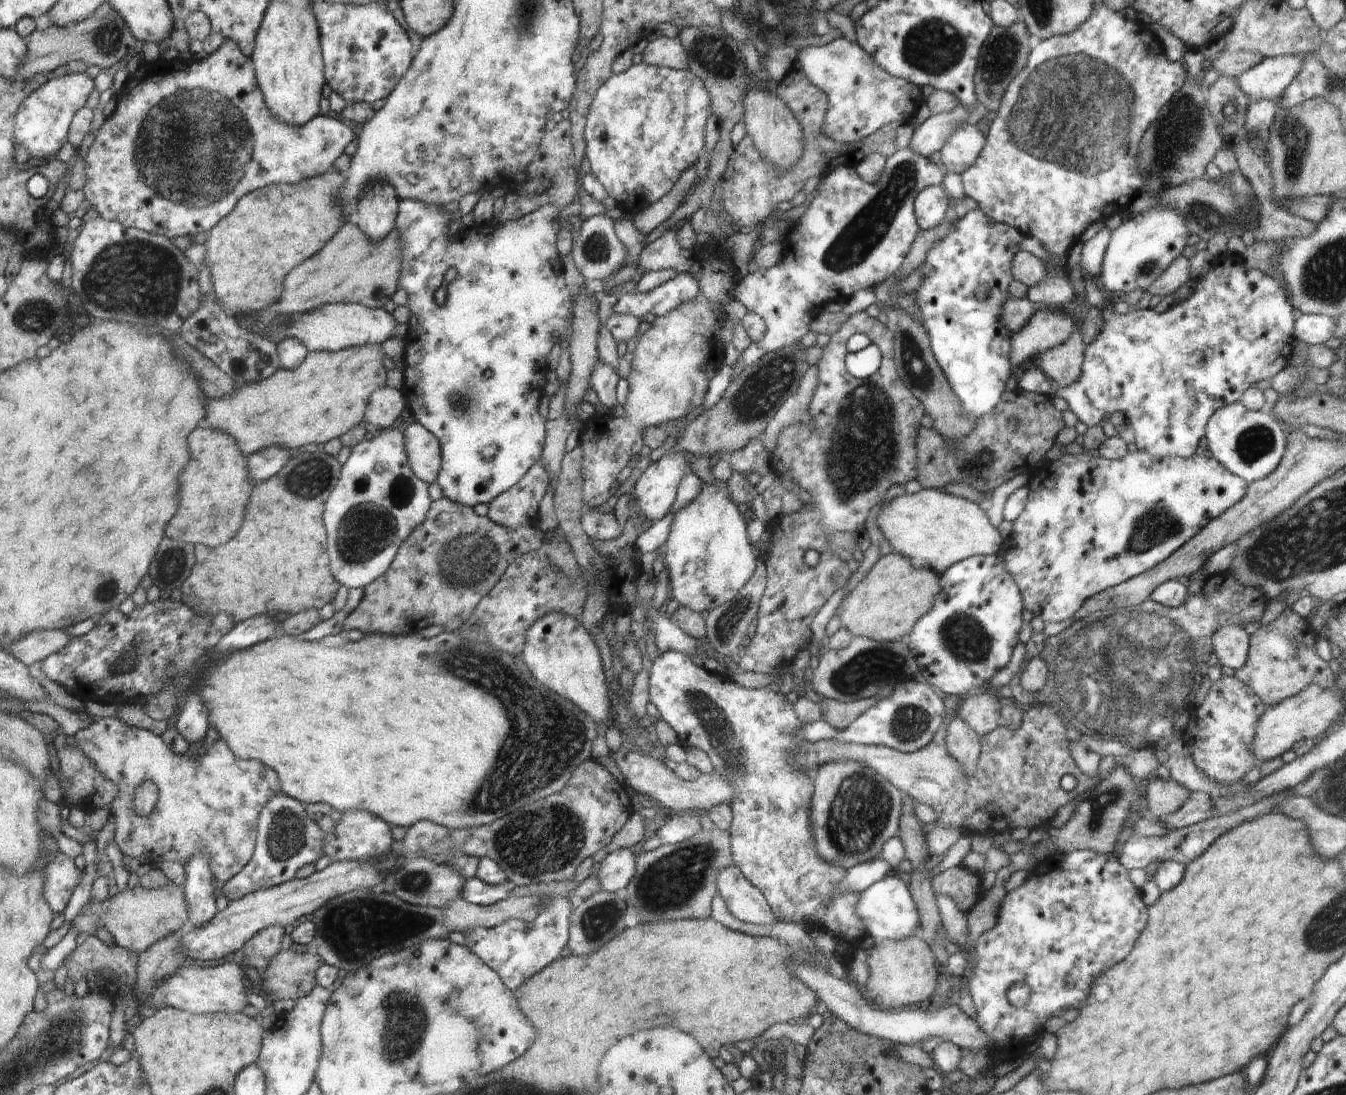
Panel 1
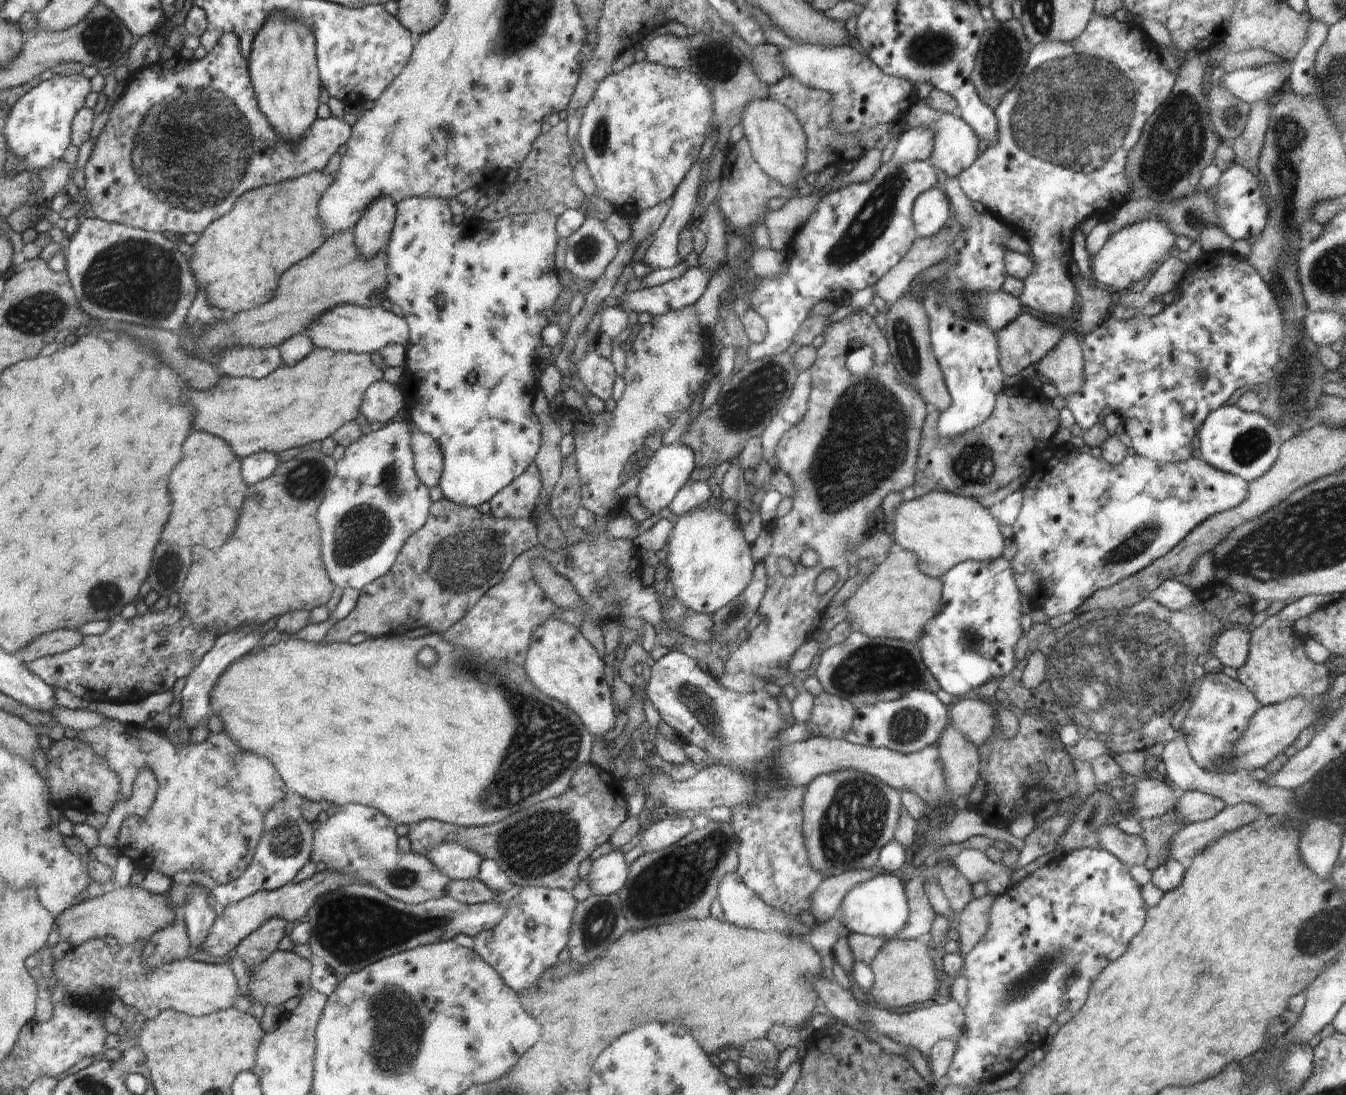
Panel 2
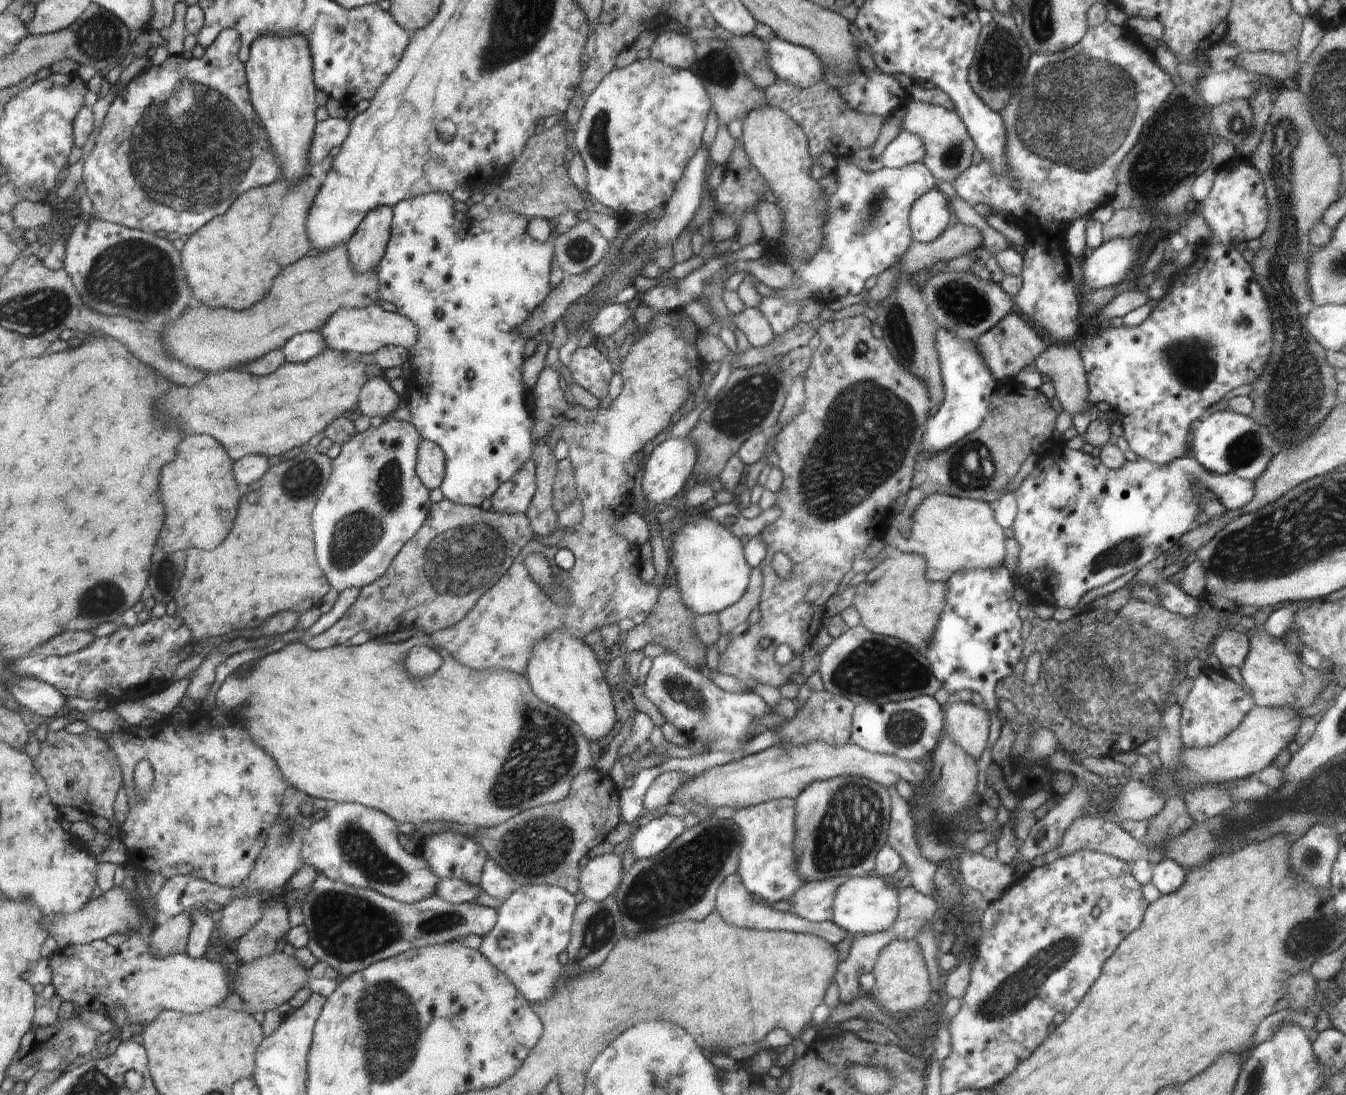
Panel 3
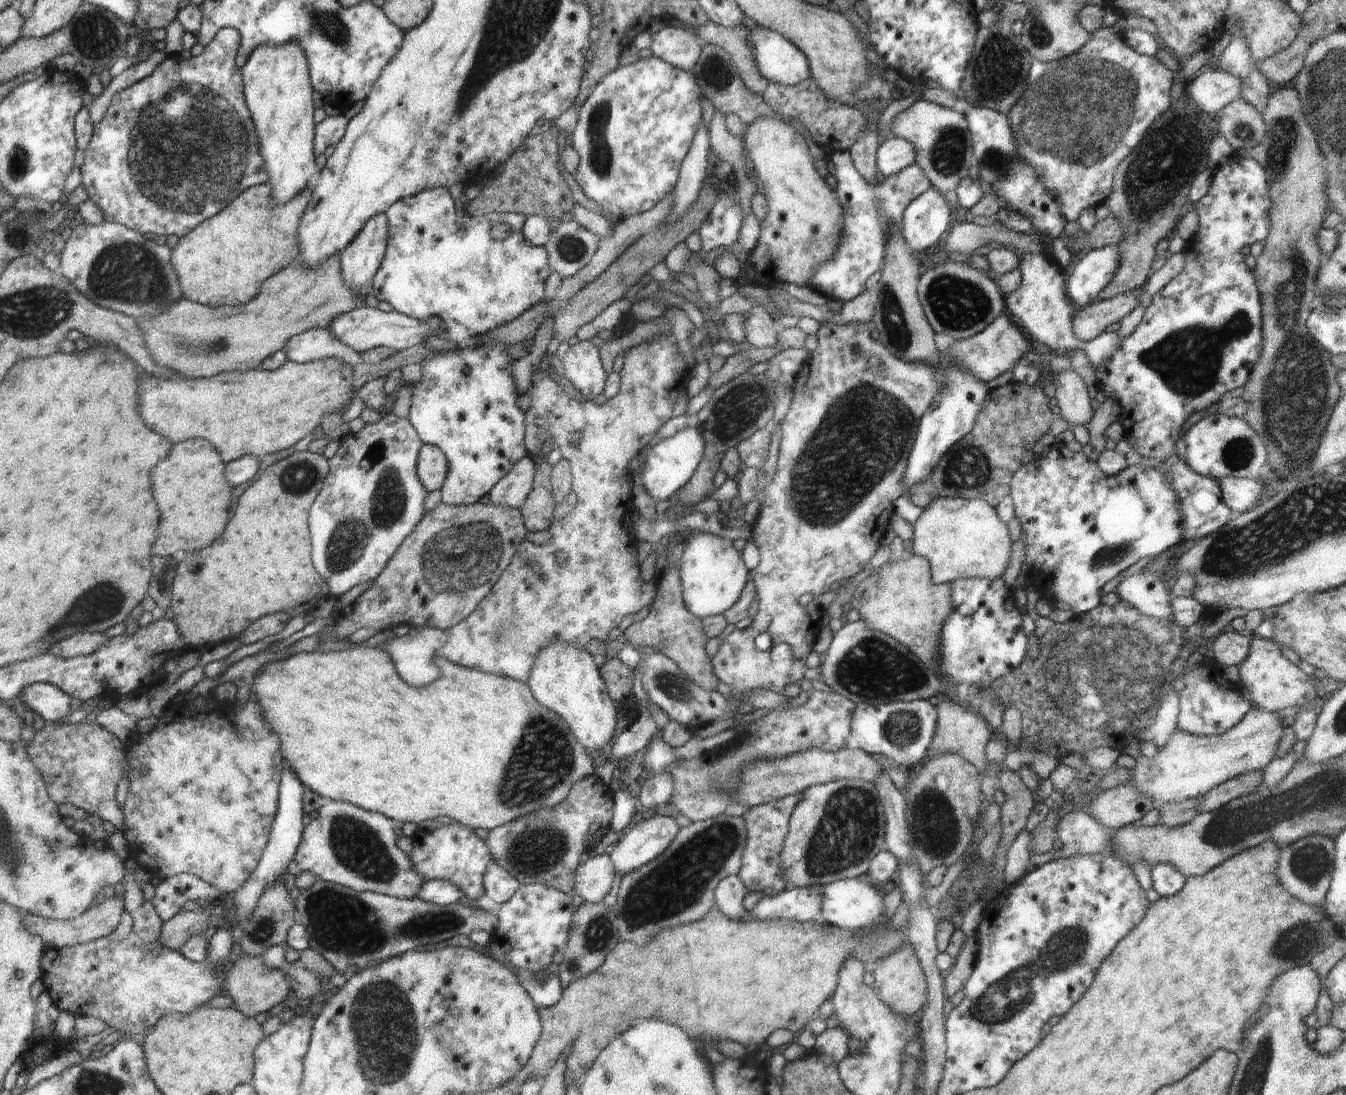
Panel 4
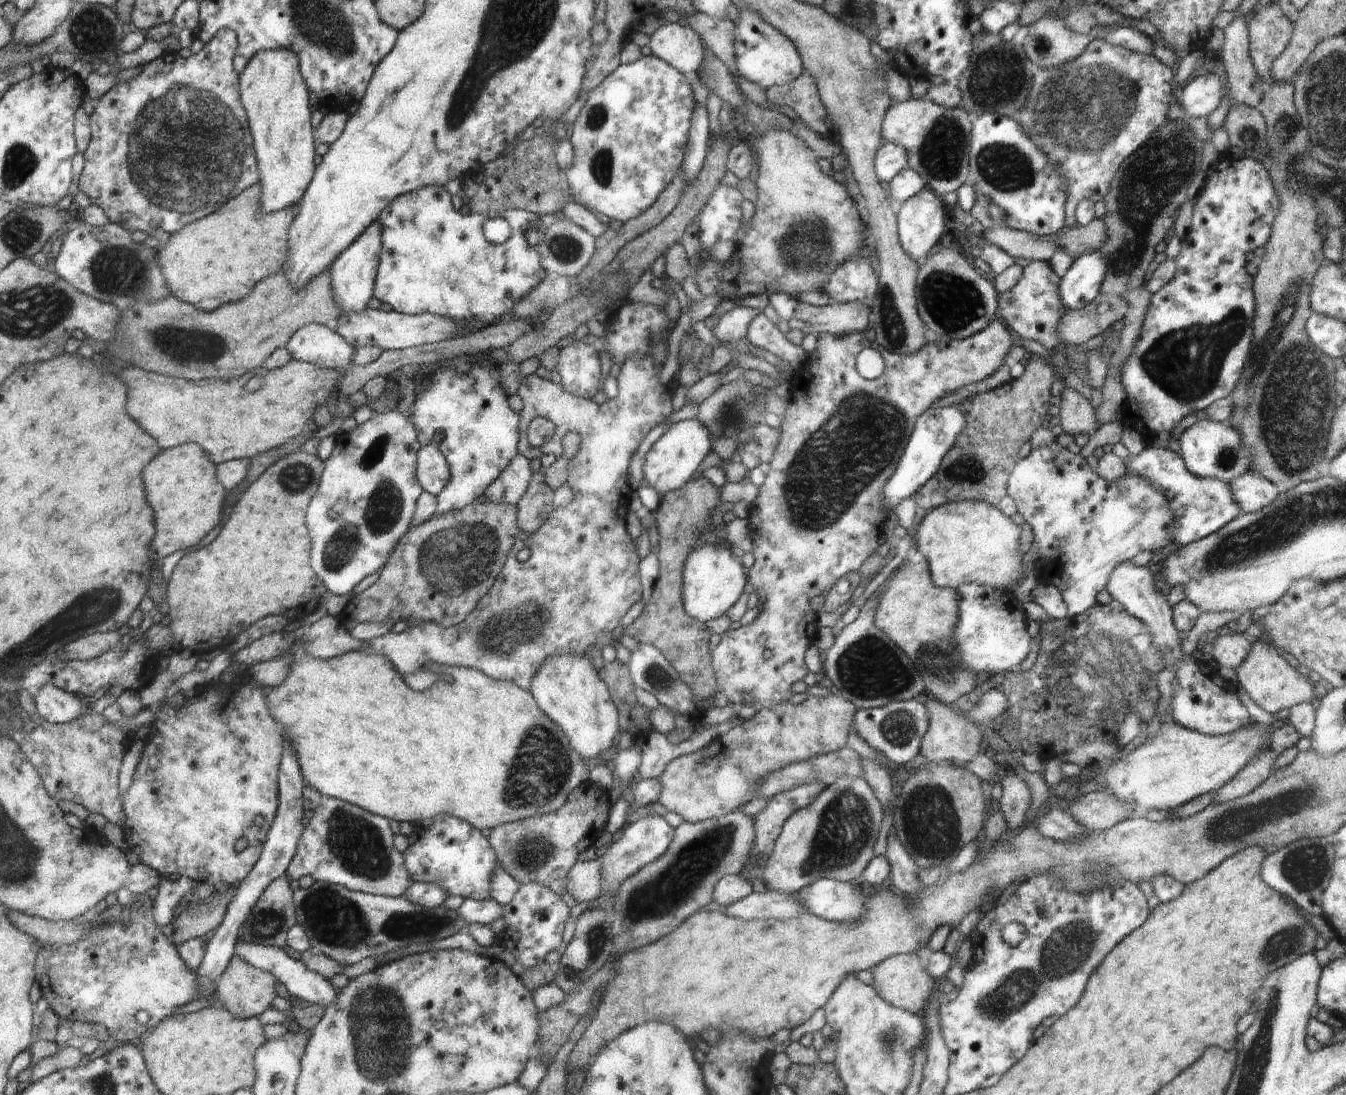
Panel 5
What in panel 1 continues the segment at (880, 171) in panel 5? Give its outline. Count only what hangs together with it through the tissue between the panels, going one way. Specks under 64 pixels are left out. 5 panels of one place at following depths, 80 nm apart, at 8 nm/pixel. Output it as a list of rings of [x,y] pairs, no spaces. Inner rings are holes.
[[[962,104],[956,106],[952,112],[931,115],[916,126],[908,148],[924,158],[932,159],[936,157],[942,144],[946,144],[948,136],[952,136],[960,124],[973,123],[971,119],[970,112],[966,112]]]

